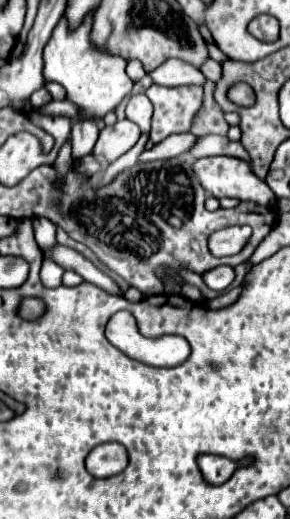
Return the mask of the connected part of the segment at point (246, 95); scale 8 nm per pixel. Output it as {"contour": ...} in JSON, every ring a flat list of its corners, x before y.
{"contour":[[244,82,234,84,234,87,230,89,230,97,232,97,236,103,242,103,242,105,253,105,255,103,255,93,253,89]]}

